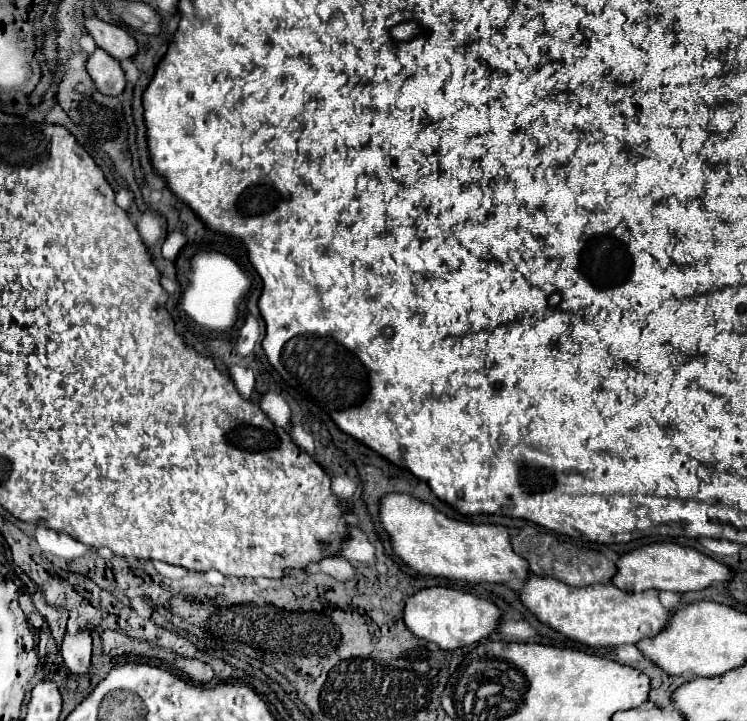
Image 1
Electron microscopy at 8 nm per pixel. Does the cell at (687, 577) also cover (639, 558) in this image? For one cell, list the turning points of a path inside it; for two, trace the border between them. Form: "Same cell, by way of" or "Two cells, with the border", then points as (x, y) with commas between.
Same cell, by way of (664, 572)

